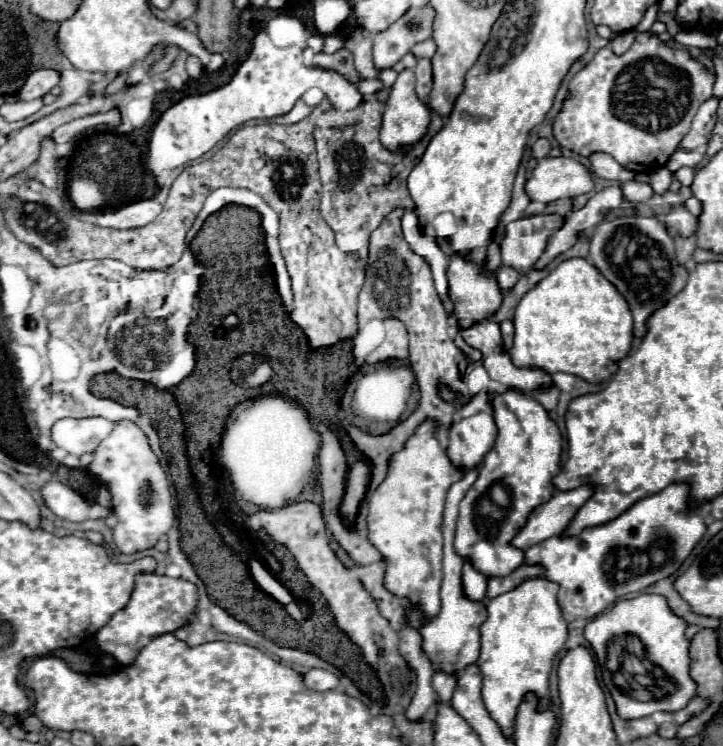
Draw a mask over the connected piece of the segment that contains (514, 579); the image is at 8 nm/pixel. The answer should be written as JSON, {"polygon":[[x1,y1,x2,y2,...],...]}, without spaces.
{"polygon":[[524,564,506,577,490,578,484,601,511,591,527,578,543,576,544,573,545,568,543,566]]}

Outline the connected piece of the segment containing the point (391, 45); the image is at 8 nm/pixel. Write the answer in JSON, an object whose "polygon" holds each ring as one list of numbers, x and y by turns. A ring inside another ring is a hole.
{"polygon":[[411,8,391,28,379,32,373,40,373,64,377,70,395,66,417,42,431,38,433,32,433,8]]}

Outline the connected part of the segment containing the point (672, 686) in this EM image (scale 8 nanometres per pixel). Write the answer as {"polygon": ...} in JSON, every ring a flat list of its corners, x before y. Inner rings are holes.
{"polygon":[[641,594,637,598,617,602,609,612,599,614,593,620,589,620,589,624,585,626,585,638,591,644,591,648,595,650,597,664,599,664,599,668,603,672,605,686,609,688,609,692,611,692,611,696,615,700,619,718,623,718,623,720,643,718,643,716,649,716,649,714,653,714,657,710,677,712,695,696,695,682,689,678,689,656,687,656,689,640,685,638,685,628,687,628,687,624,669,610,667,600,663,596,659,596,659,594],[617,636,637,636,641,640,643,648,645,648,645,658,651,664,663,668,665,676,671,682,665,680,661,688,649,686,651,696,645,696,645,692,643,692,643,688,647,688,647,686,635,688,633,694,625,694,623,690,619,690,613,684,613,672,607,668,609,638,617,638]]}

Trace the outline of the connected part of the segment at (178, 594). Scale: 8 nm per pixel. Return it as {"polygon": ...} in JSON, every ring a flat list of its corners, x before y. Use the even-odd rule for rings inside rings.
{"polygon":[[141,572,135,576,135,590,125,608,121,608,97,634,97,644,103,652,111,654,119,664,127,666,135,660,137,650,143,648,151,638,165,632,175,632,179,626,195,614,197,608,197,586,181,580,159,574]]}

